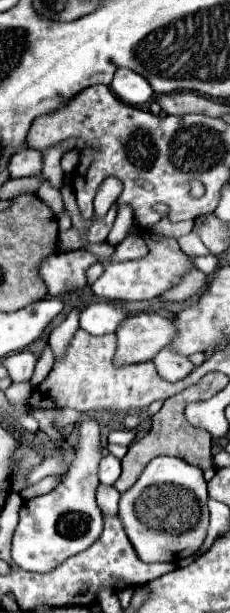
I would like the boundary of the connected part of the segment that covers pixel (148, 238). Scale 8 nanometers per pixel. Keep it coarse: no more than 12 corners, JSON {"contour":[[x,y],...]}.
{"contour":[[145,234],[149,254],[109,260],[89,244],[105,268],[91,286],[105,300],[151,300],[193,268],[175,238]]}

